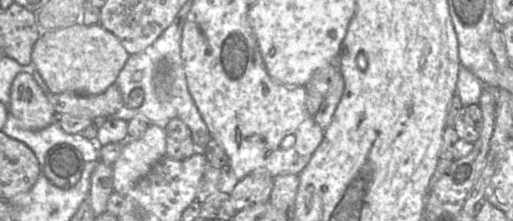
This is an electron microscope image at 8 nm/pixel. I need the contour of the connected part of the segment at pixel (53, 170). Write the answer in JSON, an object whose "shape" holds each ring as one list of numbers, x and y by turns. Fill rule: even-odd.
{"shape":[[61,144,48,151,41,174,54,186,69,190,80,181,84,166,85,161,79,150,72,145]]}

